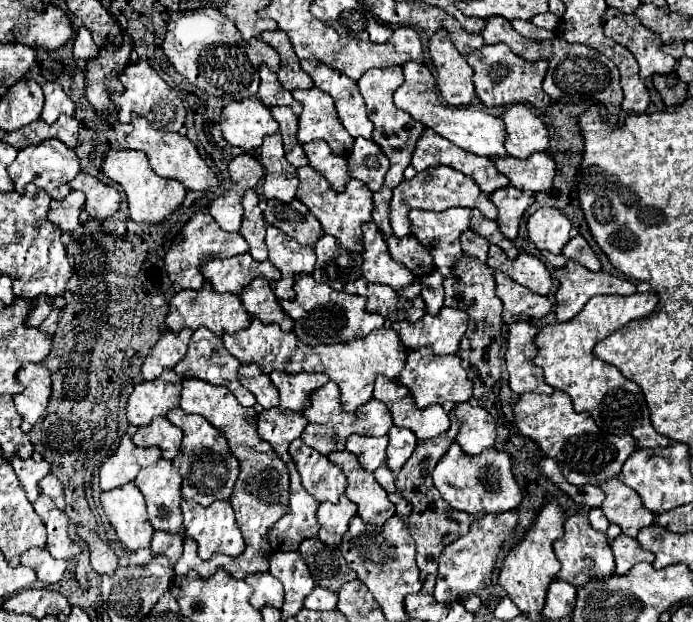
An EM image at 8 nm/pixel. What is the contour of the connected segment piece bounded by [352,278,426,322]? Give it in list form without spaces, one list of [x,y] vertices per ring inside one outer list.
[[[358,278],[352,284],[352,294],[366,296],[368,298],[366,310],[378,312],[384,318],[388,318],[390,322],[398,322],[398,320],[417,322],[426,313],[426,307],[421,296],[409,301],[398,296],[390,286],[372,284],[364,278]]]

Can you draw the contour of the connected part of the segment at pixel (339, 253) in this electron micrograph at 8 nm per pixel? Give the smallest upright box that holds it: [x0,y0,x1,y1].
[312,236,362,290]

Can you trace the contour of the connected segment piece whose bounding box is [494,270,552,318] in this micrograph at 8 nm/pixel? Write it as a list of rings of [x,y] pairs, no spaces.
[[[500,270],[494,272],[494,278],[496,278],[496,296],[502,300],[504,310],[508,310],[510,314],[526,314],[530,318],[542,318],[550,312],[552,304],[546,296],[534,294],[532,290],[514,282]]]

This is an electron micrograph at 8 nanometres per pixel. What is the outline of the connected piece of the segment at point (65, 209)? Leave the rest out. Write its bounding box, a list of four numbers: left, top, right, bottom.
[48,190,84,232]

